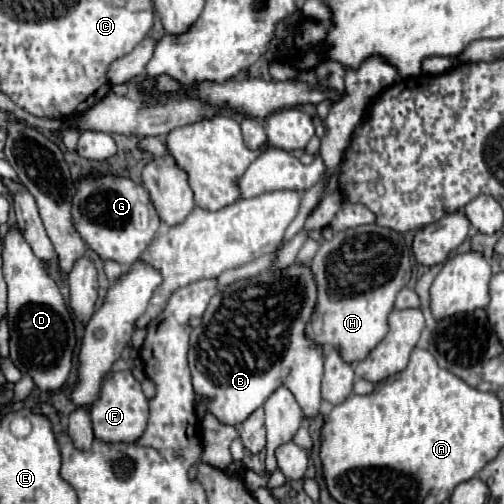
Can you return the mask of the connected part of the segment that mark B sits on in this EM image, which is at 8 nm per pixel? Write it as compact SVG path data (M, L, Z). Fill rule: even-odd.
M292 264L286 270L260 274L254 278L238 280L226 286L214 300L210 300L208 310L202 318L202 324L192 330L190 336L190 352L188 364L192 372L192 384L196 392L196 414L202 422L204 416L210 412L218 418L220 424L238 426L242 424L254 410L258 410L270 394L286 386L296 400L308 400L308 408L302 408L308 420L320 414L320 378L322 378L322 364L324 364L324 350L322 346L306 340L304 328L312 316L316 304L316 288L314 278L308 266Z

